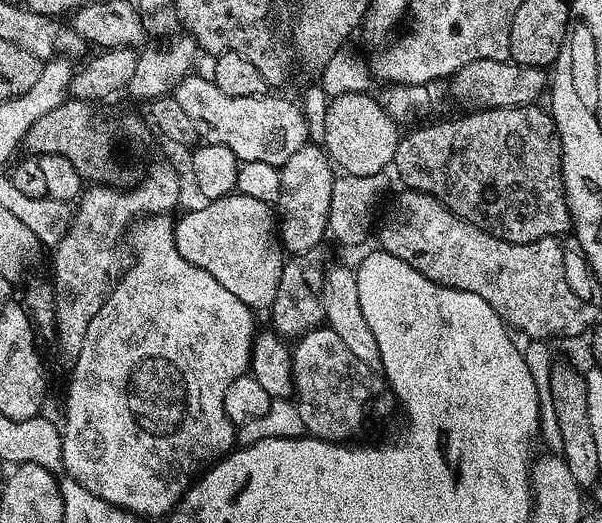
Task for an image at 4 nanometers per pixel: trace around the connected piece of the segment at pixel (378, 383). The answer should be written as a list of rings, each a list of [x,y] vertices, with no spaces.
[[[321,325],[307,335],[299,336],[297,347],[292,351],[292,380],[296,386],[294,402],[302,417],[305,432],[313,439],[325,439],[328,443],[348,443],[360,435],[371,423],[380,423],[393,410],[397,410],[396,396],[388,390],[387,382],[378,374],[377,368],[362,365],[350,348],[338,338],[332,328]]]

